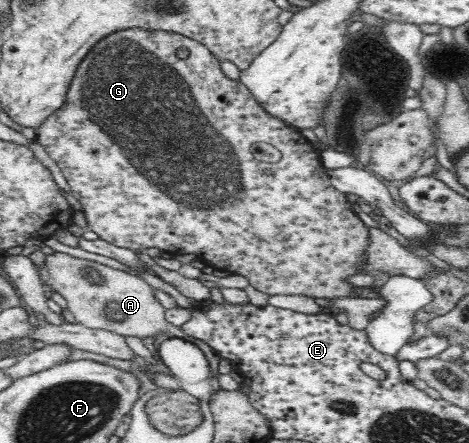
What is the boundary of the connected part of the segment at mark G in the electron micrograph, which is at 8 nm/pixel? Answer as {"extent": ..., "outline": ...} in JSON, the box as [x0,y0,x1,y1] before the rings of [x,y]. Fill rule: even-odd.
{"extent":[36,28,369,299],"outline":[[[142,28],[118,30],[103,37],[75,69],[74,77],[66,90],[65,104],[36,129],[36,140],[60,167],[70,191],[80,203],[81,211],[85,213],[88,229],[112,245],[135,251],[158,247],[172,255],[194,253],[211,268],[243,275],[258,291],[269,295],[305,295],[334,299],[351,297],[356,288],[347,281],[347,277],[361,273],[361,265],[365,262],[363,253],[369,244],[368,227],[354,214],[351,204],[346,200],[346,194],[331,184],[330,176],[321,163],[322,151],[314,147],[302,135],[301,130],[266,113],[241,80],[226,77],[221,61],[202,42],[176,32]],[[182,47],[188,49],[188,57],[185,59],[176,56],[176,51]],[[258,141],[276,147],[282,154],[282,159],[278,163],[265,163],[255,159],[250,146]]]}

